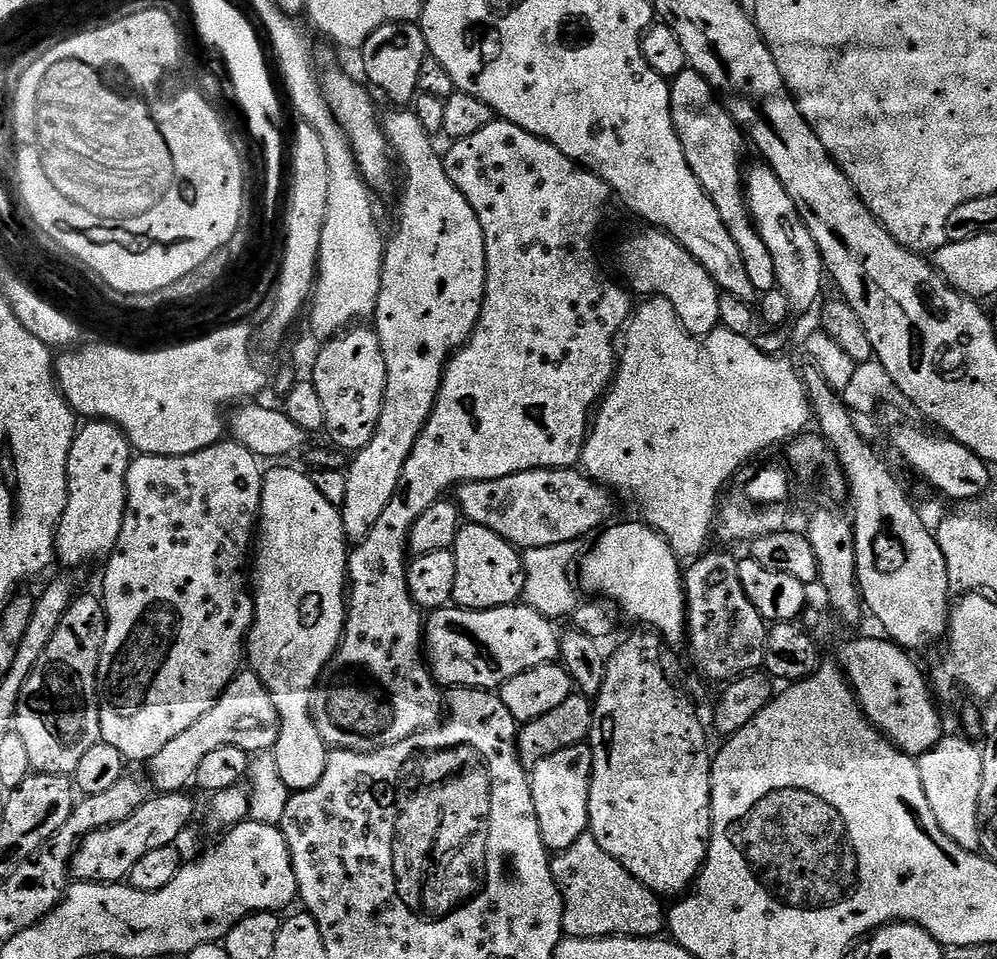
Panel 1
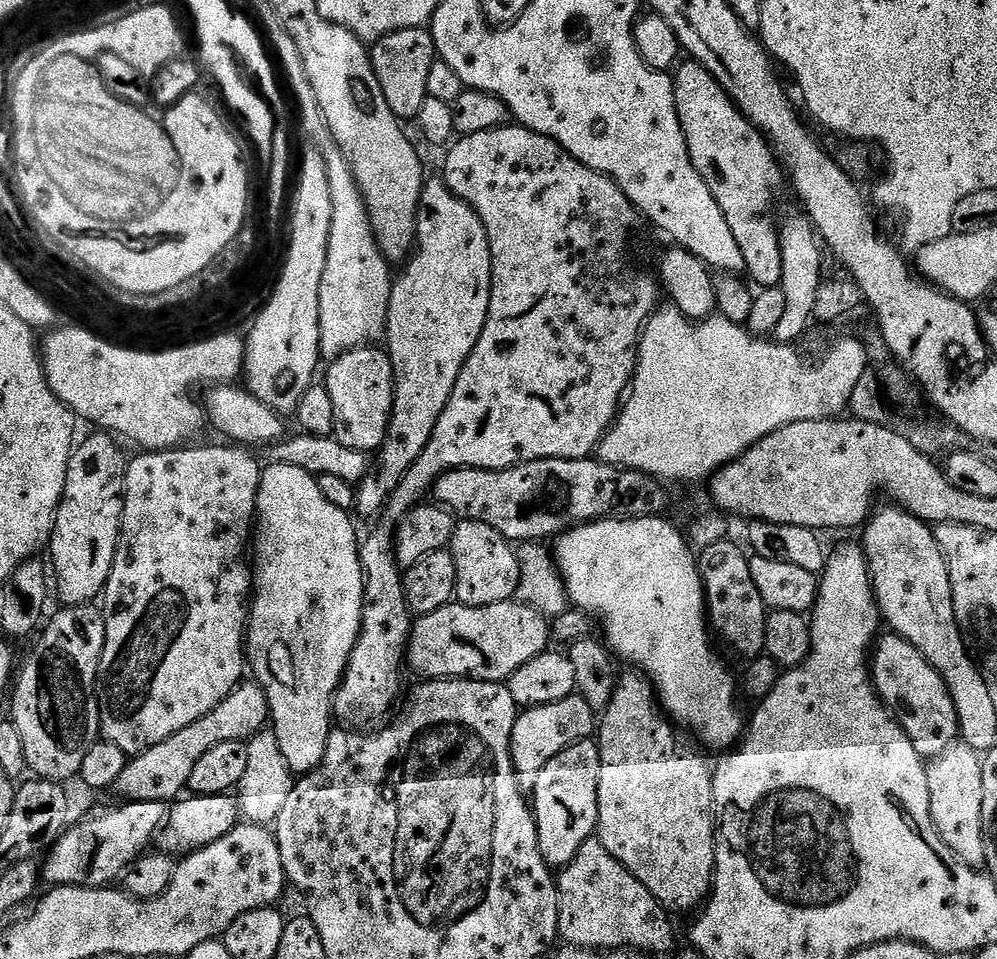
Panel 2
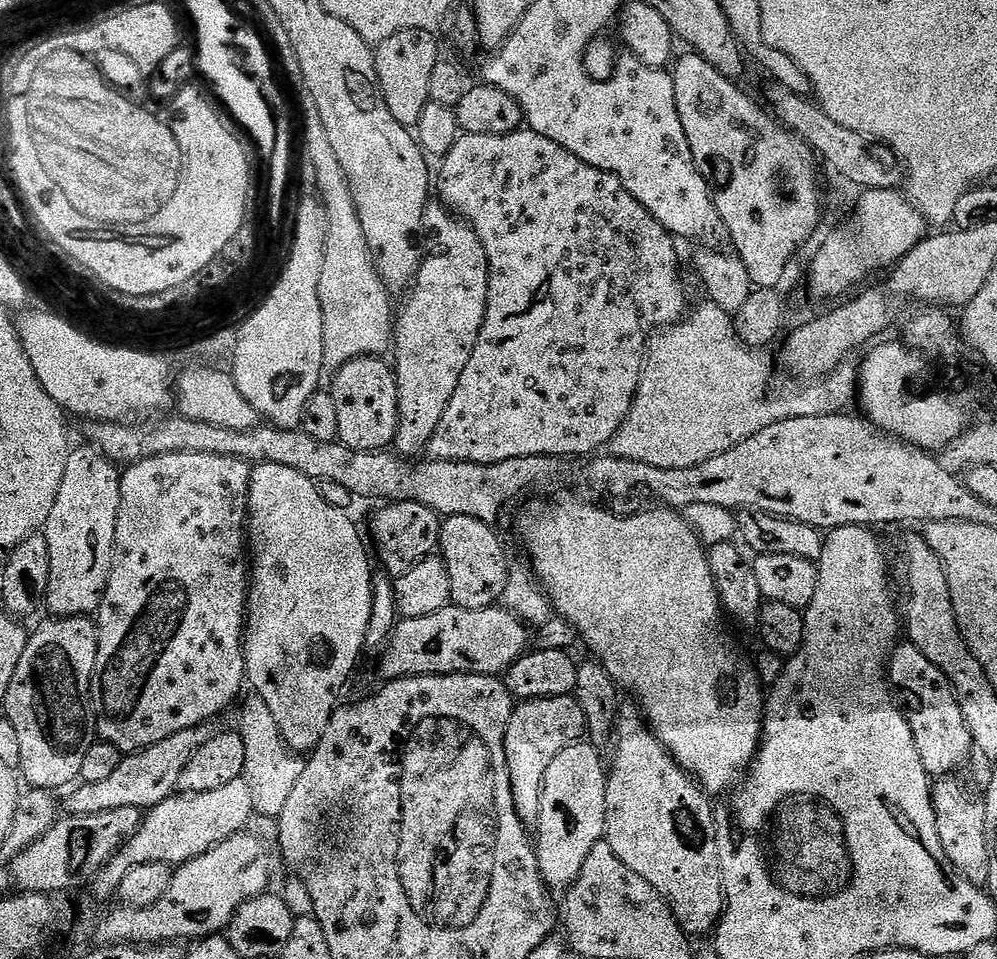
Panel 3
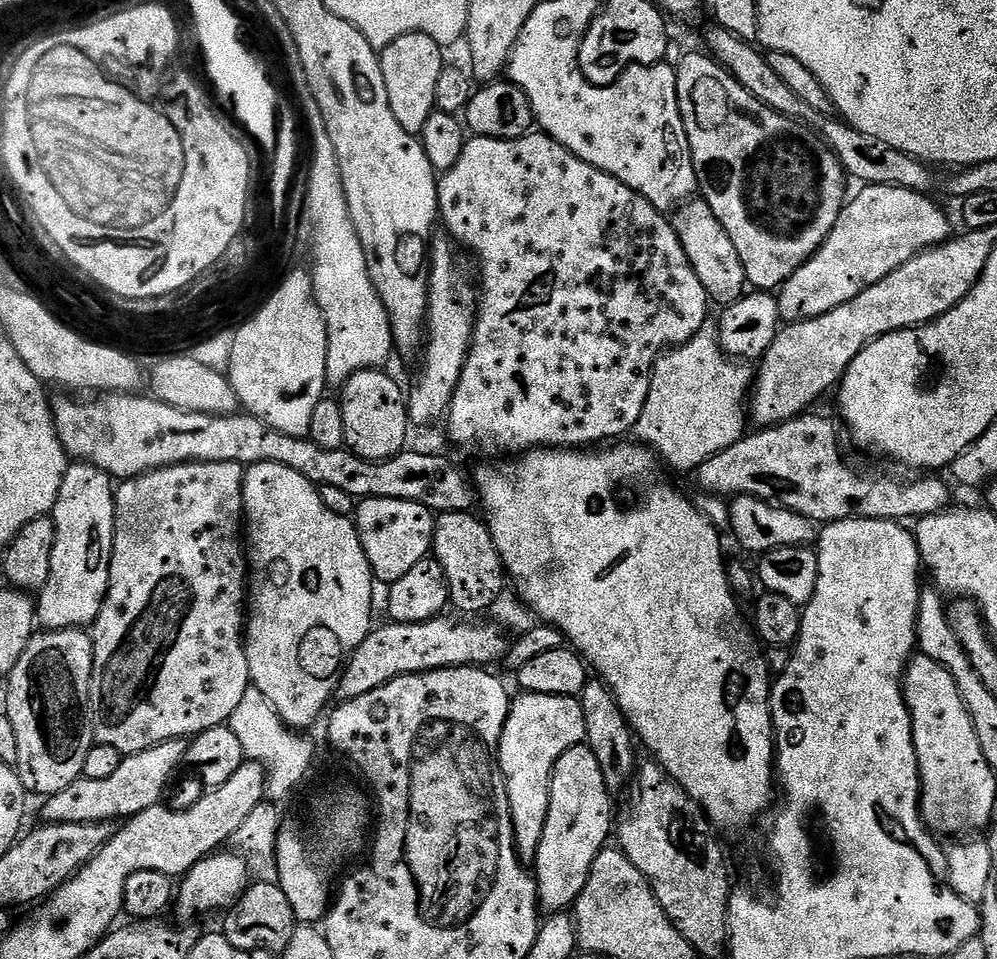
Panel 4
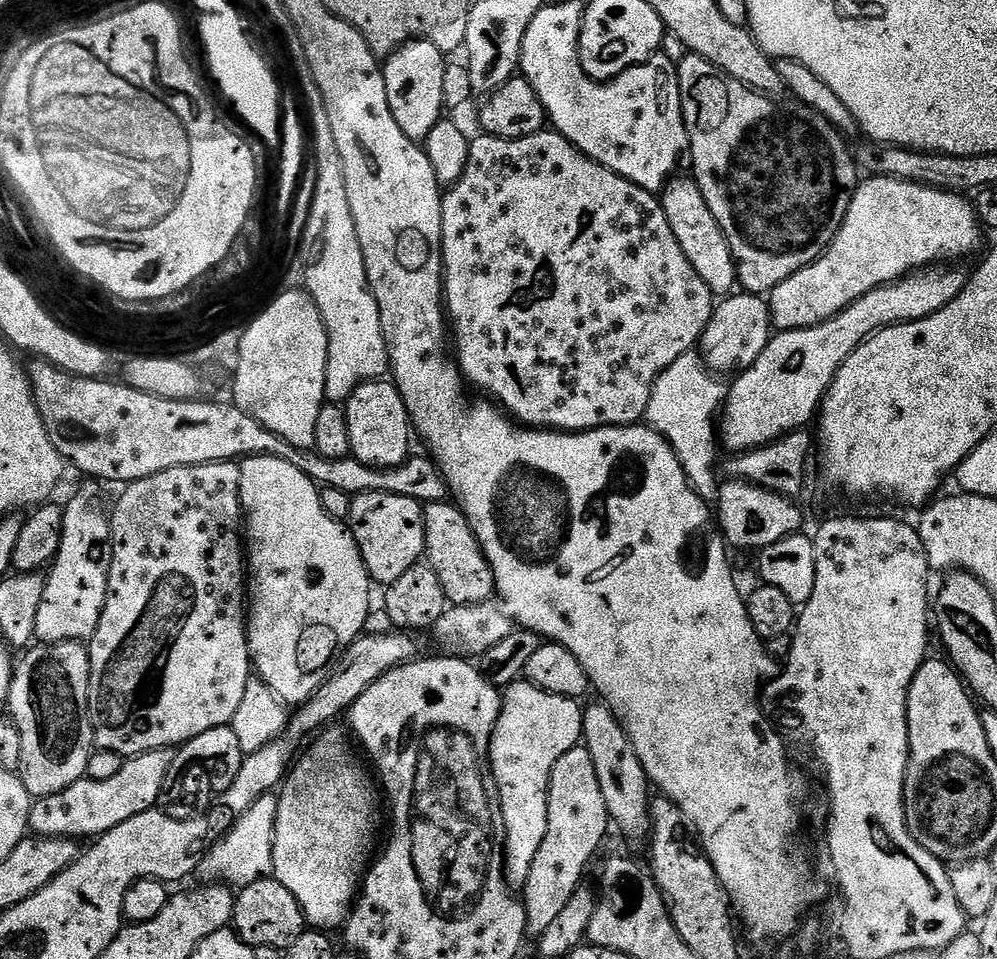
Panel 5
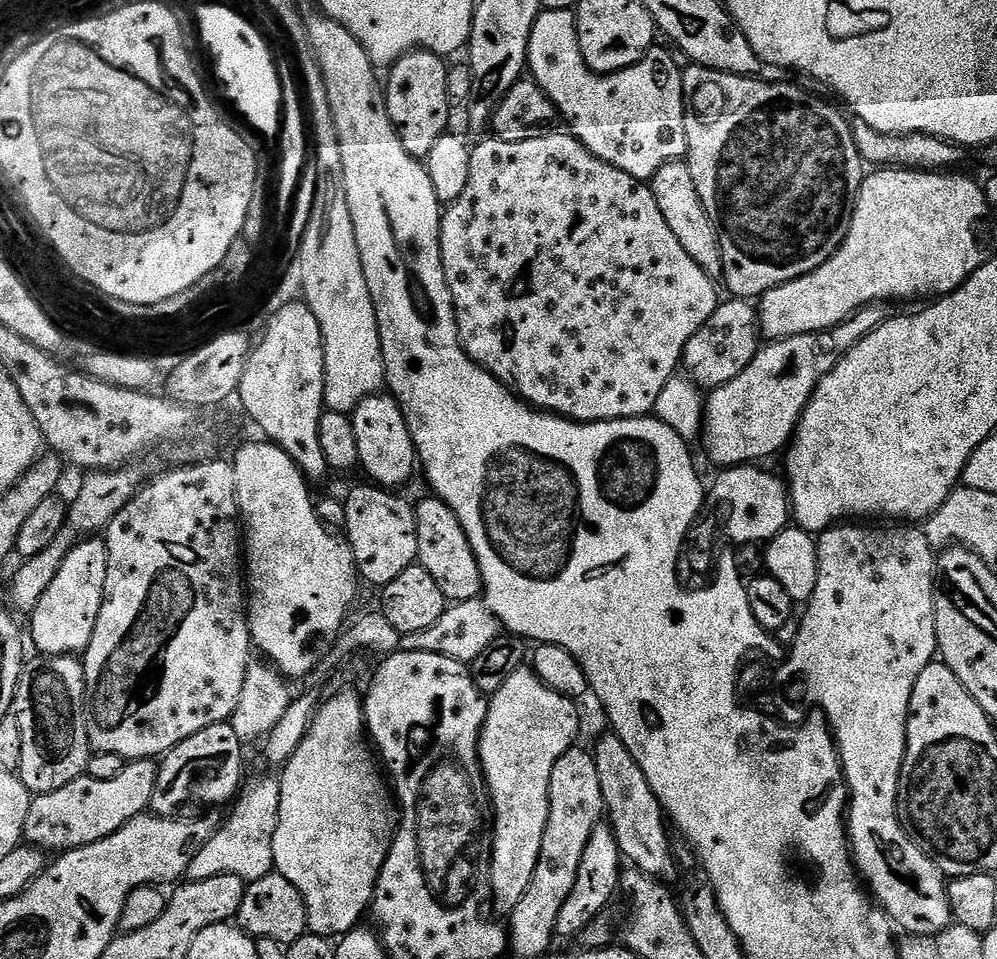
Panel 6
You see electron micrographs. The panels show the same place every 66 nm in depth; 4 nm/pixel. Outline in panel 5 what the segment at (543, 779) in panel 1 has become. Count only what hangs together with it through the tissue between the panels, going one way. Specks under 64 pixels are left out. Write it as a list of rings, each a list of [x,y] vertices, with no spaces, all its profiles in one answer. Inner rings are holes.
[[[582,746],[566,750],[558,762],[554,762],[554,770],[548,787],[548,825],[546,838],[542,838],[542,847],[534,858],[534,866],[530,866],[530,878],[526,878],[522,889],[522,903],[526,910],[526,928],[533,937],[540,937],[553,924],[555,916],[562,914],[566,902],[582,886],[580,880],[584,876],[584,867],[596,856],[604,835],[610,828],[606,798],[602,798],[602,789],[598,786],[598,773],[594,770],[594,758]]]

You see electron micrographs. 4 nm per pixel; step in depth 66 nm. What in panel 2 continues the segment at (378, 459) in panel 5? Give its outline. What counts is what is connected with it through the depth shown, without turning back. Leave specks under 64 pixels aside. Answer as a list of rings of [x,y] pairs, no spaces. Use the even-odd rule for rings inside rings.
[[[380,346],[355,348],[331,361],[327,367],[328,373],[322,376],[322,383],[334,406],[332,435],[342,446],[350,446],[350,450],[375,453],[386,438],[392,417],[394,370],[387,351]]]

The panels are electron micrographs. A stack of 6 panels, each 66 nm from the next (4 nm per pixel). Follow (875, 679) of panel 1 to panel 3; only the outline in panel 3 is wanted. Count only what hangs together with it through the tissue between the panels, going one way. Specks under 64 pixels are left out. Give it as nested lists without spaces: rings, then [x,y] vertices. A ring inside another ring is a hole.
[[[900,642],[892,649],[886,679],[898,697],[899,707],[907,715],[908,725],[914,734],[914,746],[918,746],[922,766],[929,777],[944,778],[955,773],[952,771],[959,764],[966,763],[974,749],[970,730],[966,730],[966,718],[962,718],[962,710],[946,674],[942,674],[942,670],[938,670],[938,666],[922,654],[922,650],[910,642]]]

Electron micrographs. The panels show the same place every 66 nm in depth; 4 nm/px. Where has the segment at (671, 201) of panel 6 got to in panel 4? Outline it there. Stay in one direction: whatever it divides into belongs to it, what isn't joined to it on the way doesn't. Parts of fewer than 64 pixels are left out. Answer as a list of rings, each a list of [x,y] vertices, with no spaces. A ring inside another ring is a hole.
[[[703,198],[684,201],[675,209],[670,223],[682,242],[682,250],[686,250],[686,258],[690,258],[690,266],[694,266],[694,274],[698,274],[698,282],[702,282],[713,305],[727,306],[745,295],[748,280],[742,259],[739,258],[730,235],[726,234],[722,223],[718,222],[714,211]]]

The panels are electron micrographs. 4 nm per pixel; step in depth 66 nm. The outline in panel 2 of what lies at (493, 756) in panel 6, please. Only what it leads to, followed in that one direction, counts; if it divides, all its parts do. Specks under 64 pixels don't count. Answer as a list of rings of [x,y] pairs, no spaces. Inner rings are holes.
[[[575,694],[562,698],[562,702],[523,709],[517,715],[512,731],[512,765],[516,768],[517,777],[524,782],[535,781],[536,775],[542,766],[546,766],[546,762],[550,762],[550,758],[558,758],[562,750],[589,739],[597,728],[597,712],[590,706],[590,702]]]

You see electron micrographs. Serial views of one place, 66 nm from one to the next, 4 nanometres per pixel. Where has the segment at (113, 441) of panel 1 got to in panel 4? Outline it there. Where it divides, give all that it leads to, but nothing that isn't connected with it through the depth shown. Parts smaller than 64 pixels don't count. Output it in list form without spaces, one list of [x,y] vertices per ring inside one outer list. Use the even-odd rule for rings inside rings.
[[[69,463],[50,515],[56,531],[54,554],[50,554],[50,578],[38,594],[36,615],[48,630],[87,629],[96,623],[110,582],[112,539],[116,529],[113,477],[93,464]]]

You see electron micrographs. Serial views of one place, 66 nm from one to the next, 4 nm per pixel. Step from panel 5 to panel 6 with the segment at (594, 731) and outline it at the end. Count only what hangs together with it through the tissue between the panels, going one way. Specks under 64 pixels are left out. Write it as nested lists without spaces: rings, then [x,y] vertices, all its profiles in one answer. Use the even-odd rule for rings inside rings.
[[[615,734],[607,735],[597,742],[594,755],[598,766],[598,786],[602,786],[606,820],[612,826],[623,859],[627,863],[629,860],[632,863],[629,865],[635,871],[645,872],[669,886],[675,885],[676,860],[672,857],[672,844],[668,841],[670,828],[666,823],[664,808],[658,802],[654,790],[650,790],[650,782],[646,782],[642,766],[634,762],[634,754],[626,750],[622,738]]]

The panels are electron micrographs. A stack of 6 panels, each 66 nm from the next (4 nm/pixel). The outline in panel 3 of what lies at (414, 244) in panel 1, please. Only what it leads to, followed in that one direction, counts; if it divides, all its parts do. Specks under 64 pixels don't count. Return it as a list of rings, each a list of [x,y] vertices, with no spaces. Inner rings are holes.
[[[432,202],[424,210],[422,232],[424,237],[422,240],[420,268],[416,272],[416,279],[413,280],[412,287],[407,289],[406,295],[403,297],[403,299],[405,298],[404,309],[401,312],[399,309],[394,316],[394,353],[396,352],[394,371],[398,382],[398,418],[400,419],[394,448],[399,455],[405,458],[419,457],[427,449],[434,430],[438,430],[438,422],[442,422],[442,414],[446,414],[446,406],[450,402],[450,398],[454,398],[454,390],[458,390],[458,378],[462,378],[462,370],[466,370],[466,362],[470,362],[470,354],[474,354],[474,346],[478,346],[480,335],[482,334],[482,326],[486,318],[486,310],[488,309],[488,259],[486,258],[486,250],[482,246],[478,234],[472,229],[472,225],[449,211],[443,203]]]

